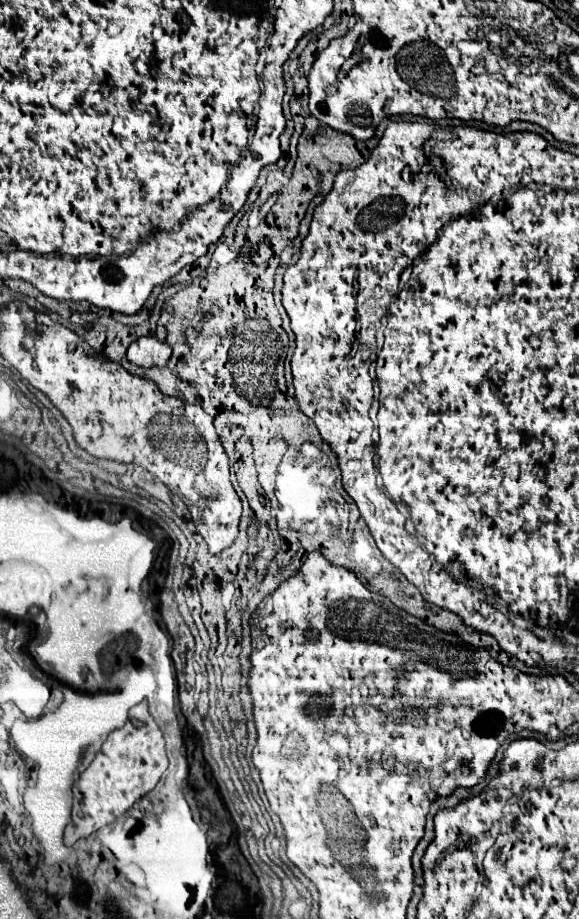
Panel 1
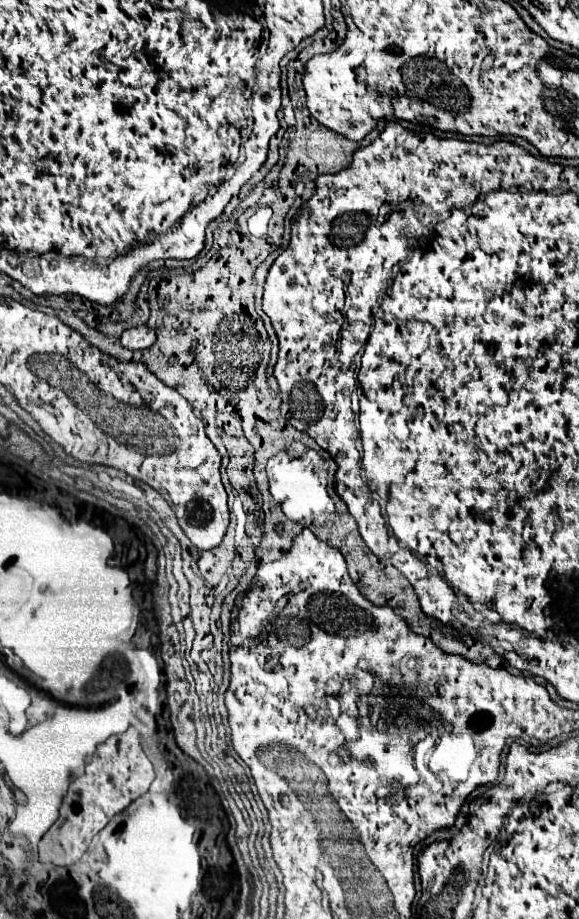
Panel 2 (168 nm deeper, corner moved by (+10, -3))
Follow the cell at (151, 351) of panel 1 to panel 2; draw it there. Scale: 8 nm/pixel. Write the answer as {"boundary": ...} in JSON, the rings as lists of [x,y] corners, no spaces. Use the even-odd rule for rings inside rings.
{"boundary":[[[148,325],[126,329],[120,337],[122,347],[128,347],[128,349],[146,349],[146,347],[154,345],[154,341],[156,341],[156,333]]]}

